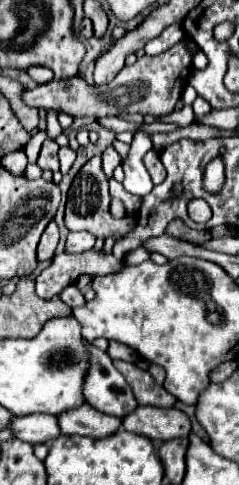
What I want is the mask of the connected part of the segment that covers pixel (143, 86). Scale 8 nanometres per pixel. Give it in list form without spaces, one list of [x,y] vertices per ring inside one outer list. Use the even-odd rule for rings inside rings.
[[[187,37],[179,41],[175,47],[169,51],[155,55],[155,57],[141,57],[137,59],[135,65],[123,67],[119,75],[101,87],[89,85],[83,77],[73,77],[65,81],[51,81],[43,83],[31,91],[25,91],[23,99],[27,105],[43,107],[43,109],[53,109],[57,113],[67,113],[71,117],[109,117],[109,115],[123,115],[127,113],[141,113],[141,115],[153,115],[153,117],[163,117],[169,115],[175,109],[175,103],[179,95],[183,93],[187,85],[187,77],[191,71],[191,53],[187,49]]]

